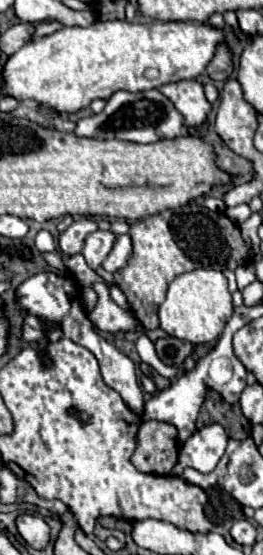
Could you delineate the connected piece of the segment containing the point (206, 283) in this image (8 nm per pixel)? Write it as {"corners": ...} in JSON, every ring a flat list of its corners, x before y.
{"corners":[[192,270,174,278,168,286,166,300,160,304,160,328,170,336,188,340,192,344,206,344,220,338,226,322,234,312,232,294,228,290,228,280,220,270]]}

